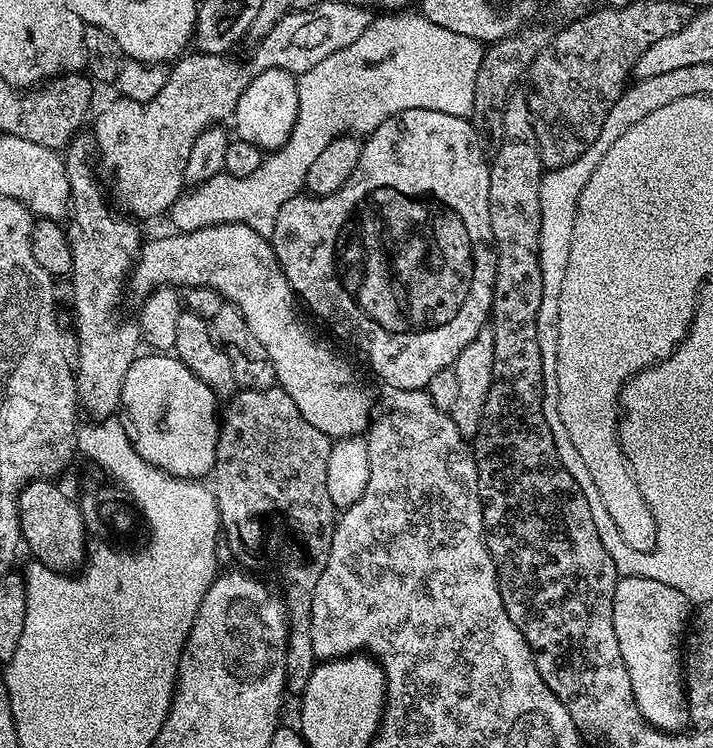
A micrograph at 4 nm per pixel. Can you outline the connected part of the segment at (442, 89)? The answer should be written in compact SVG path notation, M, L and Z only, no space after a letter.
M396 14L393 20L384 20L373 23L372 27L367 28L356 42L349 48L338 50L334 54L330 54L330 58L326 58L322 62L318 62L318 66L314 66L308 72L303 73L298 80L298 114L296 115L296 124L292 128L290 137L291 143L300 144L296 148L296 152L303 158L311 158L322 154L322 150L330 141L335 140L337 136L343 136L349 132L352 134L371 133L372 129L377 128L387 116L395 116L396 113L406 110L407 108L429 108L430 110L438 110L445 112L451 116L471 117L472 107L474 106L475 94L475 76L478 74L479 64L484 58L485 49L482 47L481 41L474 38L466 38L462 34L454 34L450 30L438 26L434 22L424 19L419 14L413 16L404 16L408 14Z

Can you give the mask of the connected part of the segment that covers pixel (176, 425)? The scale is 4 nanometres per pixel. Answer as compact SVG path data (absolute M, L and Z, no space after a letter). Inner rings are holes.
M149 353L150 356L137 357L126 374L123 383L121 403L127 410L133 430L133 447L141 458L148 464L162 469L169 476L180 479L201 479L203 475L211 473L215 467L216 446L219 436L220 422L218 412L216 416L216 403L218 398L208 384L202 383L187 366L170 354Z

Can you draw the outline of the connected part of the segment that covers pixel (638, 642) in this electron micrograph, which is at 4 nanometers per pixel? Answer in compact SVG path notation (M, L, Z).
M641 576L617 579L614 590L614 634L618 634L618 646L630 670L632 689L640 713L649 724L661 730L679 729L676 727L680 724L680 704L682 708L686 700L680 647L690 620L688 607L690 601L687 597L665 582Z

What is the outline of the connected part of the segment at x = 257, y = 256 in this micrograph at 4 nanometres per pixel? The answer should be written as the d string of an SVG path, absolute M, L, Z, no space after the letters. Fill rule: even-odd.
M209 224L207 228L199 228L193 232L176 232L172 236L160 236L157 240L145 239L141 243L140 251L135 253L134 263L130 268L130 280L132 276L132 292L137 298L149 296L158 288L167 288L169 286L183 290L185 288L209 288L214 290L218 295L224 297L227 303L234 305L240 313L246 318L248 328L252 332L252 337L258 341L261 346L266 350L269 360L272 361L274 370L276 371L276 378L279 387L284 388L294 398L294 402L298 406L298 410L302 410L302 414L306 418L306 422L310 422L318 430L322 430L329 438L352 438L357 434L363 433L369 427L370 415L368 416L368 396L364 393L362 385L356 381L356 376L352 373L352 368L348 364L344 364L344 360L340 356L335 356L318 337L312 336L312 332L306 325L300 321L300 316L296 313L296 308L292 305L294 301L294 293L292 287L288 285L288 279L284 273L284 269L280 263L279 258L276 257L276 251L272 249L269 237L258 234L249 224Z

